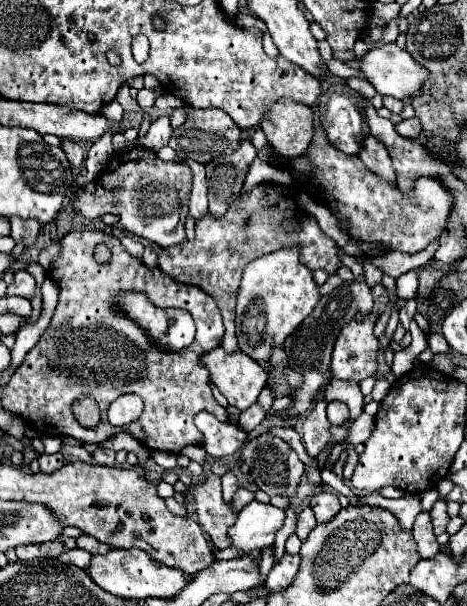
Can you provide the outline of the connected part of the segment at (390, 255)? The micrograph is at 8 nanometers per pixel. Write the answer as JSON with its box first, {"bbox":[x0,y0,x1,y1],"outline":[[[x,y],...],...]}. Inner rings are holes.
{"bbox":[372,242,438,278],"outline":[[[432,242],[426,250],[414,254],[414,256],[402,254],[402,252],[386,252],[382,256],[378,256],[378,258],[372,258],[372,264],[376,264],[382,272],[390,274],[392,278],[398,278],[404,272],[410,272],[410,270],[416,270],[416,268],[424,266],[434,256],[434,250],[438,248],[436,244],[438,242]]]}

